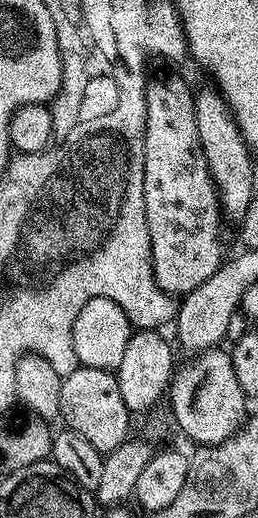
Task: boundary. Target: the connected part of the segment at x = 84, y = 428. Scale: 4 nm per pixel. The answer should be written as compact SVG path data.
M76 365L73 372L66 374L61 384L59 418L66 429L77 432L77 436L93 444L104 456L126 442L132 433L133 414L127 409L125 400L121 400L119 379L112 371L101 368Z

